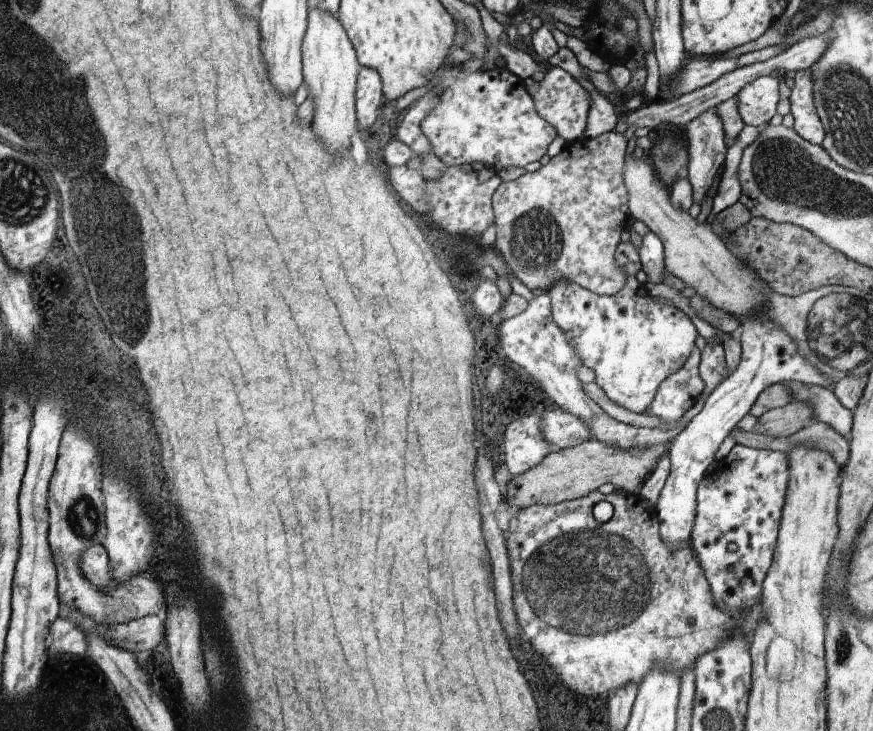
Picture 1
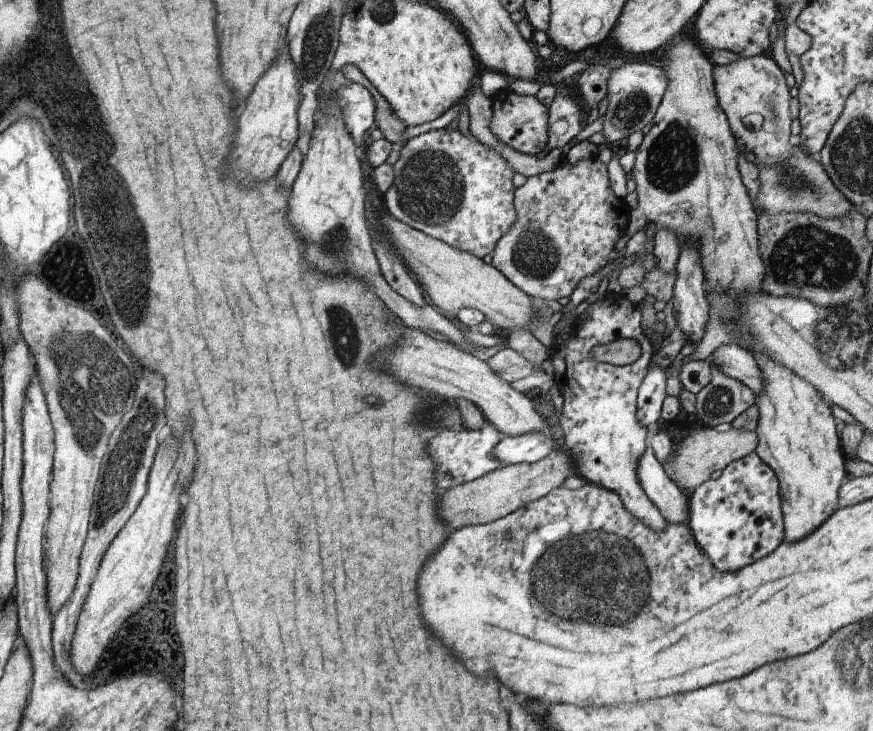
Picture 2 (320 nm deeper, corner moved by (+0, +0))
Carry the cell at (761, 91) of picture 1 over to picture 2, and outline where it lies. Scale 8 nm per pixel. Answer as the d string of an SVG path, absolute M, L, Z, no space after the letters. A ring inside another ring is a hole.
M772 56L738 58L725 65L713 65L713 79L718 104L727 116L732 134L742 152L754 152L754 164L774 166L787 161L793 154L795 140L790 135L790 89L786 83L785 72L778 67ZM758 112L764 122L758 131L750 130L742 124L744 116Z

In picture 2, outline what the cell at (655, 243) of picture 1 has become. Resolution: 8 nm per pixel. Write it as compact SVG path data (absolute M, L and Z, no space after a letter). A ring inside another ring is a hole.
M654 345L654 358L650 364L637 394L638 422L646 429L650 424L658 422L661 417L663 398L666 394L666 370L660 367L655 360L658 345Z

